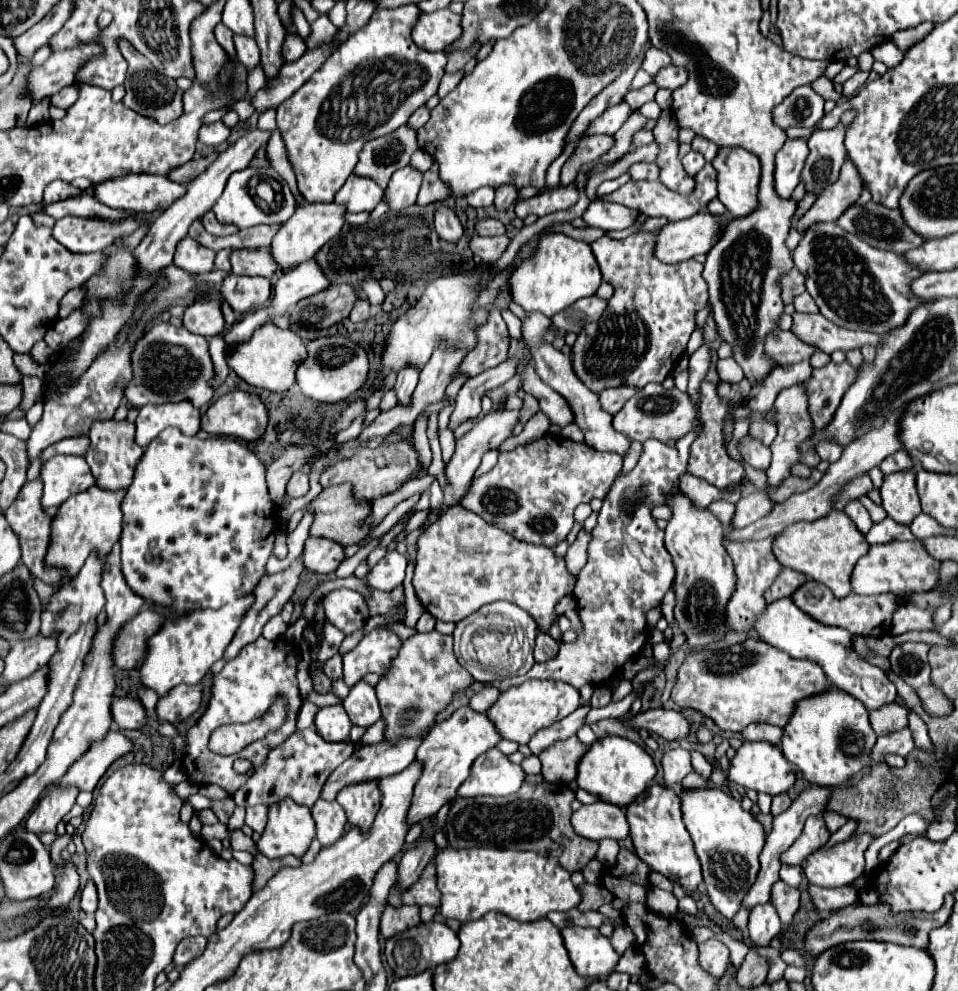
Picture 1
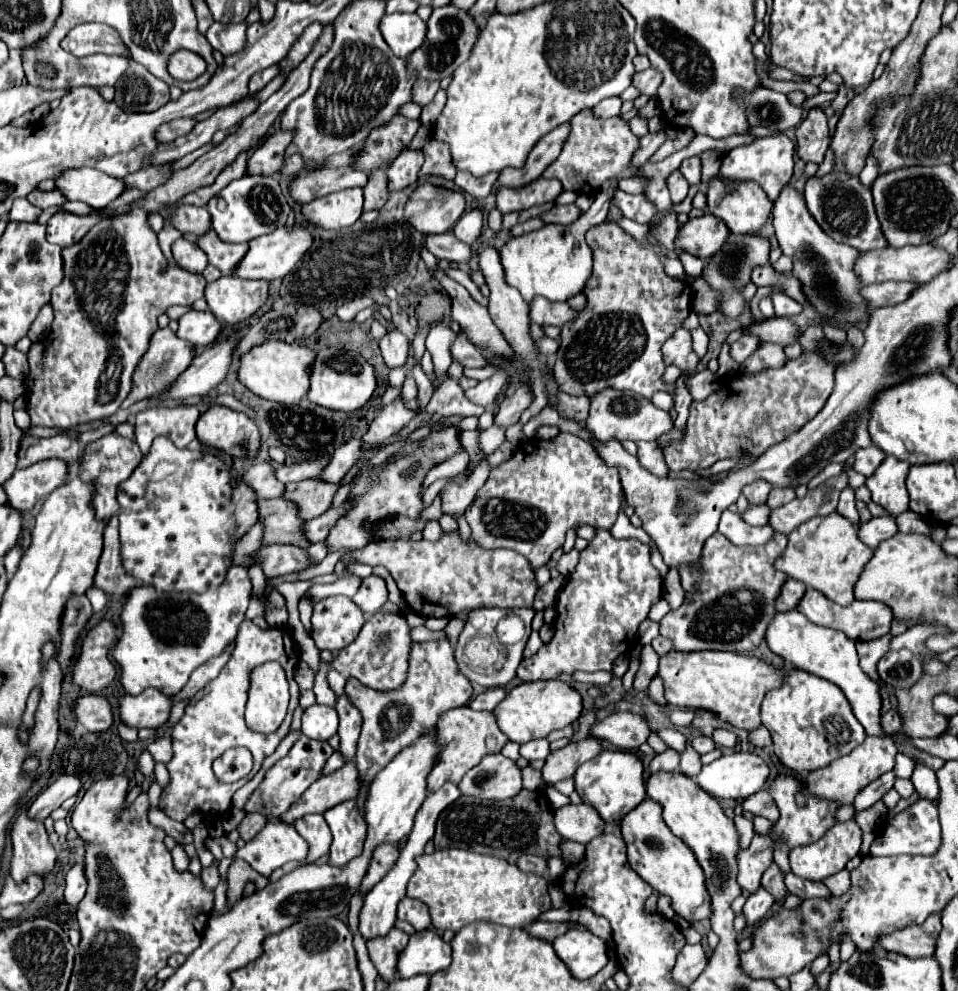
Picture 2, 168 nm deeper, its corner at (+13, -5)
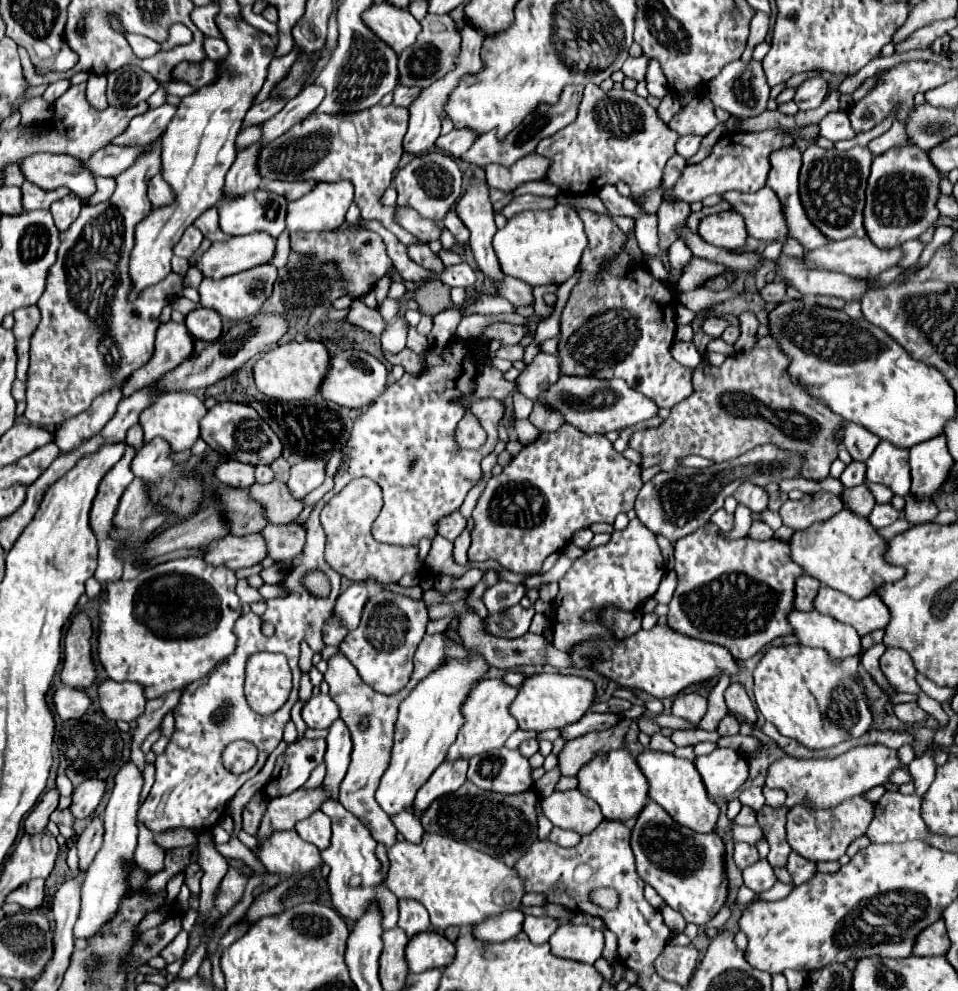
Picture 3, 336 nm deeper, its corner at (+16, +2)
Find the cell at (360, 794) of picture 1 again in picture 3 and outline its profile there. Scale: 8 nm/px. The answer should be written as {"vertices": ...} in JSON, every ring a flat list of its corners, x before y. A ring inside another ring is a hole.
{"vertices":[[324,801,320,811,324,811,332,819,332,845,322,851,322,859,330,867,326,883,332,895,334,909,344,919,358,921,372,905,376,905,382,915,382,929,394,929,398,923,398,899,384,885,382,863,376,857,376,841,372,839,370,831,338,801]]}

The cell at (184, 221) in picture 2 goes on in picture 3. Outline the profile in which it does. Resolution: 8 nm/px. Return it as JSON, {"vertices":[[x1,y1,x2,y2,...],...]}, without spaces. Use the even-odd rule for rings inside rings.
{"vertices":[[154,175,148,183,148,199,154,207,164,207,168,203,172,203,172,189,170,185,162,179,162,175]]}

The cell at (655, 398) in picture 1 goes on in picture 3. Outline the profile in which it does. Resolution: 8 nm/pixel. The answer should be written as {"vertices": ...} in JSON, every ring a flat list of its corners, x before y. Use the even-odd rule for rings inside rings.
{"vertices":[[560,375,548,391,544,391,538,397,540,403,546,407,558,411,564,421,572,427,576,427,582,433,608,433,608,431,618,431,636,423,642,423,646,419,652,419,658,413,656,403,652,403,648,397,640,395,632,387,628,387,622,379,596,379,596,377,576,377,576,375]]}

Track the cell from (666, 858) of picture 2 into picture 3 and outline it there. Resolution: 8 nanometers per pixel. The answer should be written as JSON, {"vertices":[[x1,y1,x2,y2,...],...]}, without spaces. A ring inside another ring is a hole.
{"vertices":[[650,801,632,829,632,851,640,879,652,885,672,909,680,911,686,923,706,925,716,917,728,895,726,851,718,833,696,833,676,823,658,803]]}

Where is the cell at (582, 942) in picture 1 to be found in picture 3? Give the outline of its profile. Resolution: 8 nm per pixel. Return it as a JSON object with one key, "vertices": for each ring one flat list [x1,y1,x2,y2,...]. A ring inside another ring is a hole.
{"vertices":[[564,923,550,937,550,947,556,957,592,965,602,955,604,935,602,931,596,931,590,925]]}

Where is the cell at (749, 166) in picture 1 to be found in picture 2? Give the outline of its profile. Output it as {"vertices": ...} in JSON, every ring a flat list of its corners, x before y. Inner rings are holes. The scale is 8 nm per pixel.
{"vertices":[[719,178,707,184,707,206,713,216,723,220,735,234,755,234,767,220,773,202,755,186,755,182,739,182,739,186,723,186]]}

